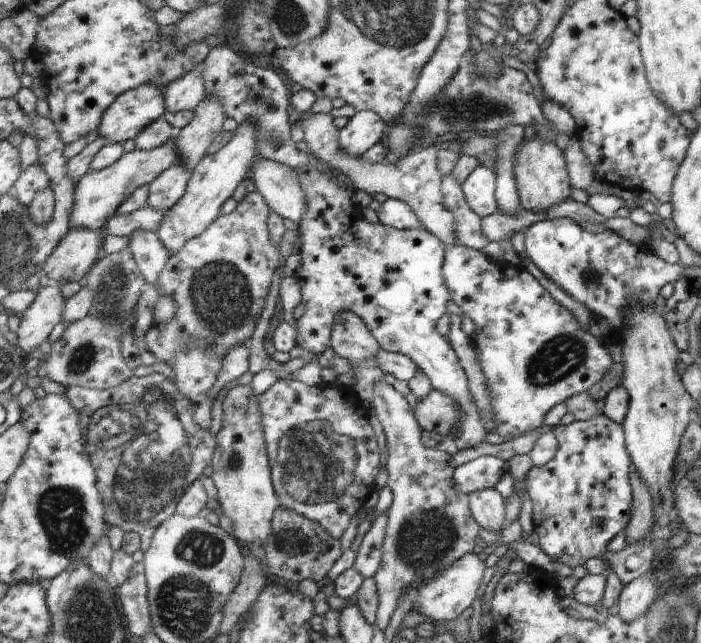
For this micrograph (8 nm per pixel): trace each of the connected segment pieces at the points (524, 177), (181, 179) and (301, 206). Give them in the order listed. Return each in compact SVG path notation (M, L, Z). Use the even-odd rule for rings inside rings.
M536 134L533 139L519 146L515 175L519 184L521 203L528 210L543 211L572 196L574 185L571 181L565 152L550 139Z
M178 162L151 184L148 206L160 211L172 210L186 196L193 173L186 164Z
M259 155L253 160L250 178L252 188L266 197L272 211L299 224L305 219L309 203L293 166Z

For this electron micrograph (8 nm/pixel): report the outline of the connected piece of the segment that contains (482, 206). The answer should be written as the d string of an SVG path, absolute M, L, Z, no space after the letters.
M480 165L463 184L470 206L483 219L496 214L501 209L497 195L498 177L491 168Z

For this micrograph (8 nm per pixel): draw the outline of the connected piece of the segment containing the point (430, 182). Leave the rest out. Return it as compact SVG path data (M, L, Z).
M307 113L299 124L305 131L305 140L311 152L333 169L341 171L358 188L371 194L386 194L390 199L406 201L425 224L425 228L442 240L446 247L462 245L459 241L458 225L455 214L446 204L443 191L445 176L439 167L439 156L442 146L432 146L422 151L404 155L390 163L375 163L366 160L362 155L350 154L340 142L341 129L336 126L331 113Z

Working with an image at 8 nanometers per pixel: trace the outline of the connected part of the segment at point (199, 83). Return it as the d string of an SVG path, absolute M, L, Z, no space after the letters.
M203 64L198 65L180 81L173 82L164 93L168 112L196 111L207 98Z

